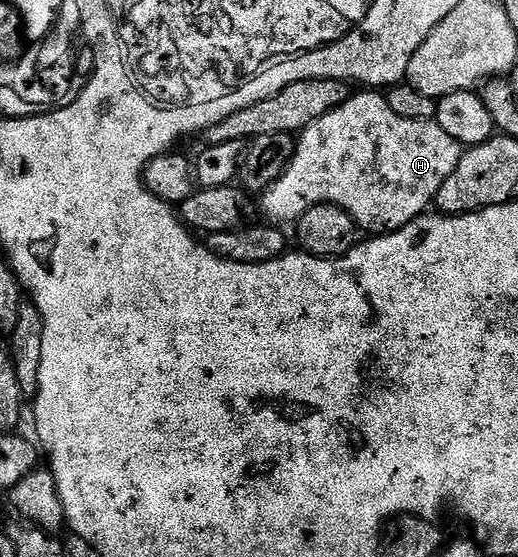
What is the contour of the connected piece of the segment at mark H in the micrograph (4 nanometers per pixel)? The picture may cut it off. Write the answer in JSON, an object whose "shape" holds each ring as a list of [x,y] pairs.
{"shape":[[[363,89],[352,93],[345,102],[337,105],[305,130],[298,132],[295,149],[286,167],[262,192],[263,211],[268,220],[279,225],[294,224],[313,205],[332,203],[345,209],[355,219],[356,228],[363,227],[372,236],[399,231],[418,219],[434,204],[445,177],[457,169],[464,153],[459,143],[434,119],[410,119],[399,117],[389,109],[386,94],[375,89]]]}

